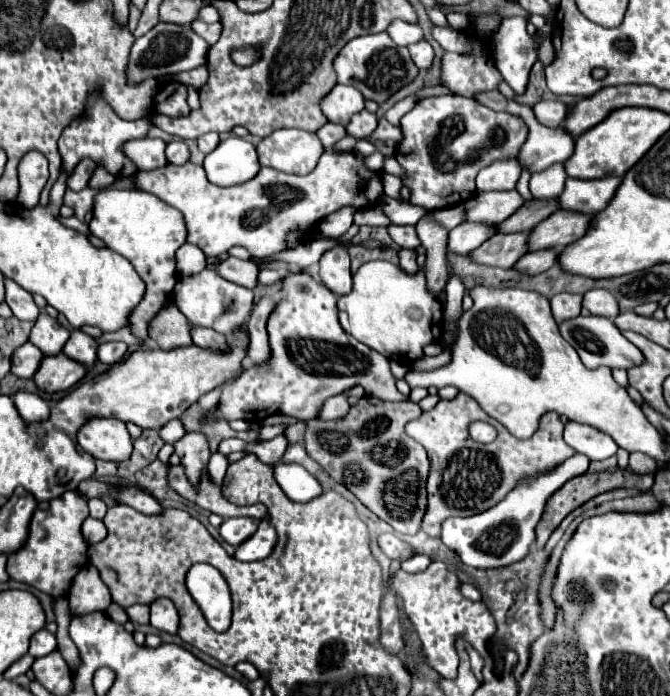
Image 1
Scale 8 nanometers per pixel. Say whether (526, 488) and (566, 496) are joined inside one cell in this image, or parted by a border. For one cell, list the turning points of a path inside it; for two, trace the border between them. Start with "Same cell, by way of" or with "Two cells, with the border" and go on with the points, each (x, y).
Two cells, with the border (535, 547), (536, 528), (543, 516), (548, 500), (567, 481), (588, 472)

